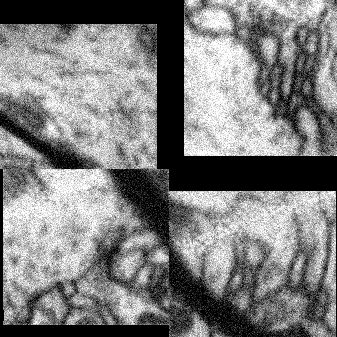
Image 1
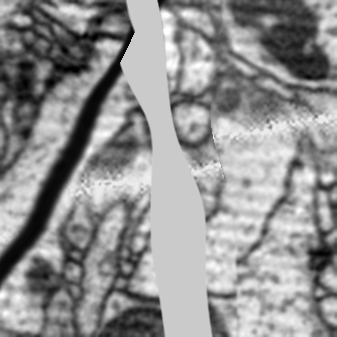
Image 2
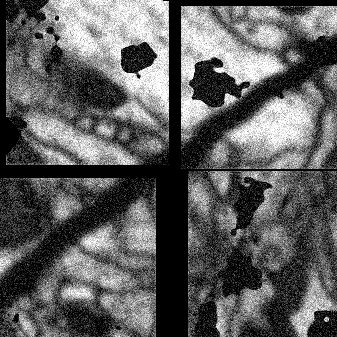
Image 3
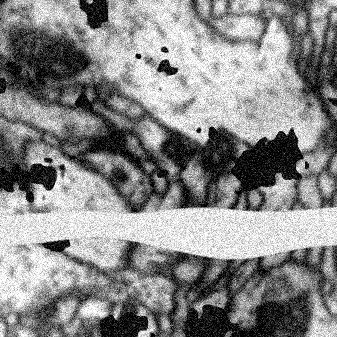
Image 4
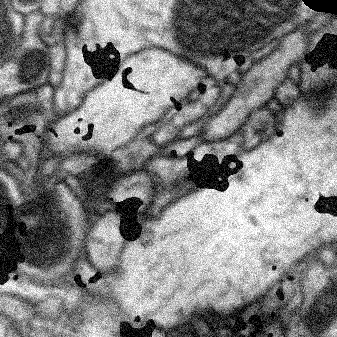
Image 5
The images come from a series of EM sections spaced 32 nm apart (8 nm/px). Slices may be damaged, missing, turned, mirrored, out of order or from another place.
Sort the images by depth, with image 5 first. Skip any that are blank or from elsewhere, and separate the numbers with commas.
5, 2, 3, 4, 1

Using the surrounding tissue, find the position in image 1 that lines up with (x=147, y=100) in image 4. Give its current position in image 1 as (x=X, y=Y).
(x=102, y=160)

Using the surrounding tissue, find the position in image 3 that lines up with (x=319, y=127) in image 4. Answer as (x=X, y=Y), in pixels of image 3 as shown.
(x=301, y=122)

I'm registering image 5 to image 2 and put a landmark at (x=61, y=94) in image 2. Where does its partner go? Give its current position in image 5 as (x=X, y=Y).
(x=237, y=296)

